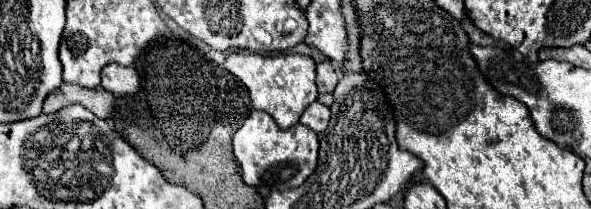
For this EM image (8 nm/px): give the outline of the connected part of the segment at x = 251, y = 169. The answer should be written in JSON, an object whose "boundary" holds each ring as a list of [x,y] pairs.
{"boundary":[[[253,111],[243,125],[233,135],[235,159],[241,165],[243,181],[247,185],[259,187],[265,185],[269,189],[291,189],[299,187],[317,167],[317,149],[319,137],[315,131],[297,123],[289,129],[279,129],[277,123],[265,111]]]}

